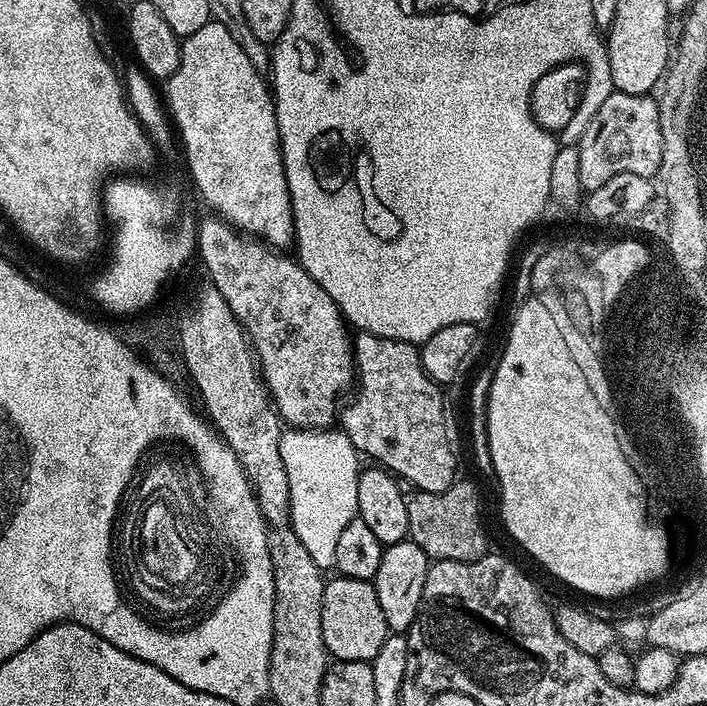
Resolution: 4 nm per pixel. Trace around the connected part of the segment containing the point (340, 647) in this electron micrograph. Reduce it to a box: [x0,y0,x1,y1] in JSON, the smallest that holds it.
[322,575,390,662]

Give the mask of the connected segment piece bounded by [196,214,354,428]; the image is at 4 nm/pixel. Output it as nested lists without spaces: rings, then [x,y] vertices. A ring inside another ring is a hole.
[[[208,214],[205,220],[199,221],[196,246],[198,260],[212,275],[209,276],[210,282],[220,291],[222,298],[226,298],[230,310],[234,310],[238,322],[248,333],[252,351],[260,366],[260,375],[264,377],[264,385],[272,395],[281,421],[292,428],[328,428],[331,420],[333,423],[337,419],[340,395],[344,391],[347,393],[354,384],[354,340],[334,298],[330,298],[330,294],[326,294],[326,290],[322,290],[322,286],[318,286],[318,282],[306,274],[299,259],[291,255],[288,257],[271,244],[233,228],[219,215]]]

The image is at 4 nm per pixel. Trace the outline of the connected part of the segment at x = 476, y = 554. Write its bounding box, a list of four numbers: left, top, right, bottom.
[407,479,489,562]

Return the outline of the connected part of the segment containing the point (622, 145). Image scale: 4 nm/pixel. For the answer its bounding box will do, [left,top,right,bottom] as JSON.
[578,91,662,189]

